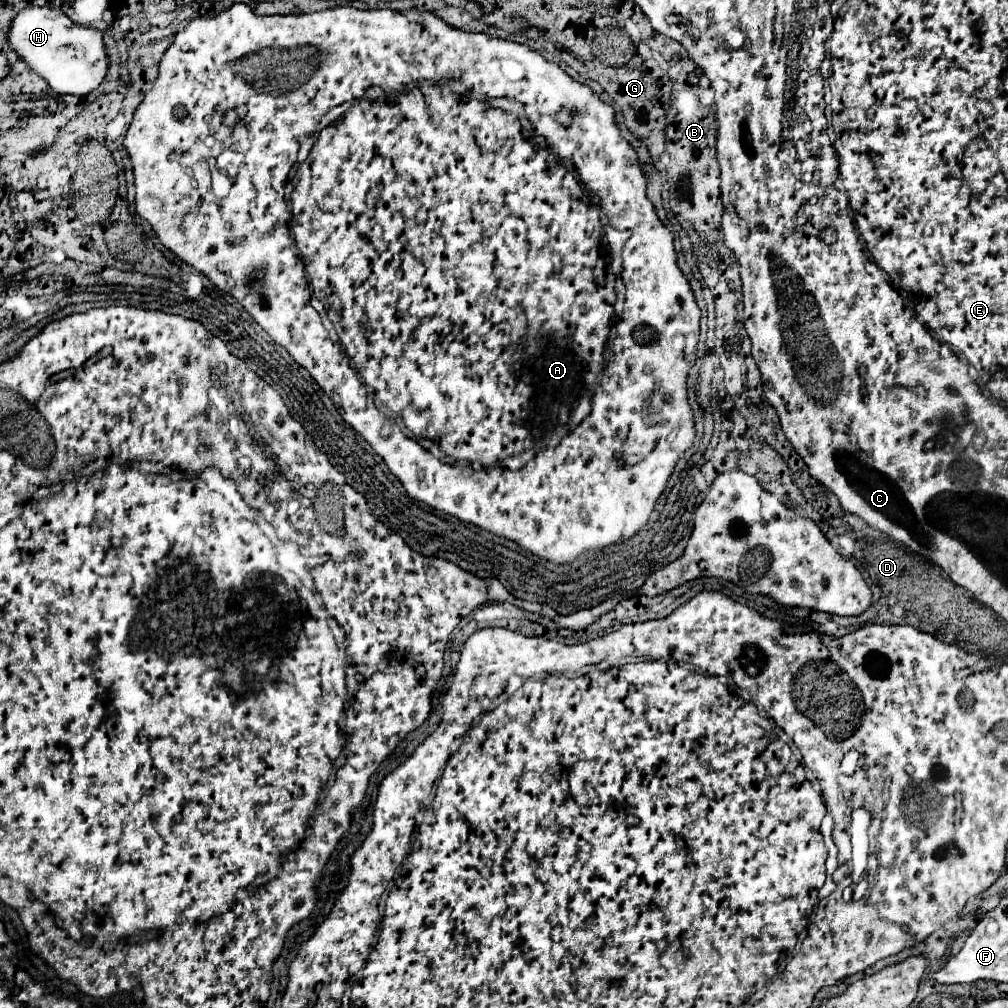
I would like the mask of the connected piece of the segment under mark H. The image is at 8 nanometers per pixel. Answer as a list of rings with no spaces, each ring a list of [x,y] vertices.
[[[32,6],[20,10],[10,22],[6,42],[28,68],[32,68],[50,84],[56,94],[86,96],[106,76],[108,58],[104,52],[102,32],[86,26],[76,26],[62,10],[50,6]]]

